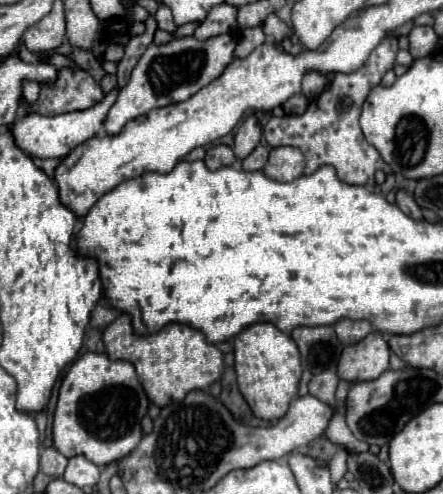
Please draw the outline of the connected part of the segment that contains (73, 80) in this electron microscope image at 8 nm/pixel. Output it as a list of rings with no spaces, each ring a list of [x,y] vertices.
[[[59,70],[59,78],[53,86],[41,86],[39,100],[31,104],[31,110],[43,116],[57,116],[65,112],[87,110],[103,100],[103,90],[95,78],[81,70]]]

